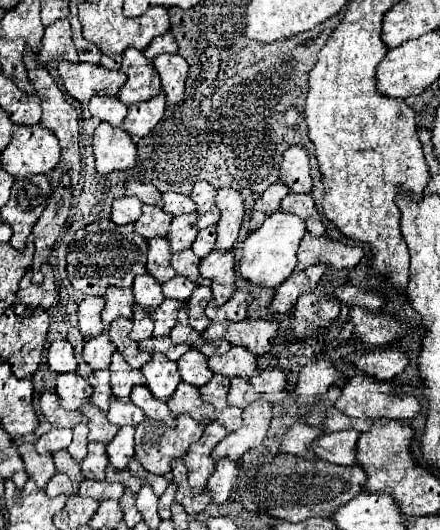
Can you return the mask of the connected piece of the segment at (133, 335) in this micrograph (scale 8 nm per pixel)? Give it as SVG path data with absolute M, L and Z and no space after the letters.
M134 305L134 317L132 317L132 321L134 321L134 327L132 327L132 331L130 331L130 339L134 339L134 341L144 341L144 339L150 339L150 337L152 337L154 323L152 323L150 315L148 315L142 307Z

